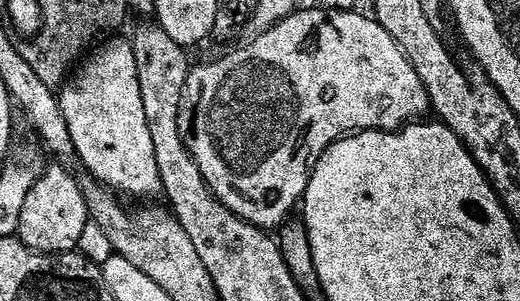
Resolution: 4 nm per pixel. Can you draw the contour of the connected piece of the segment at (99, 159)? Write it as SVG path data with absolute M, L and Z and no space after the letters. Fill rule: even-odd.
M113 37L102 42L72 72L71 78L60 88L59 119L69 130L69 139L73 142L76 158L78 160L81 158L82 165L97 178L94 180L98 184L104 185L114 192L122 191L122 193L117 192L122 196L134 195L137 199L157 201L155 199L160 200L164 196L165 190L159 177L158 166L155 165L155 147L151 141L147 115L143 113L143 97L139 93L139 73L135 65L135 53L132 42L128 38L117 38L121 37Z

